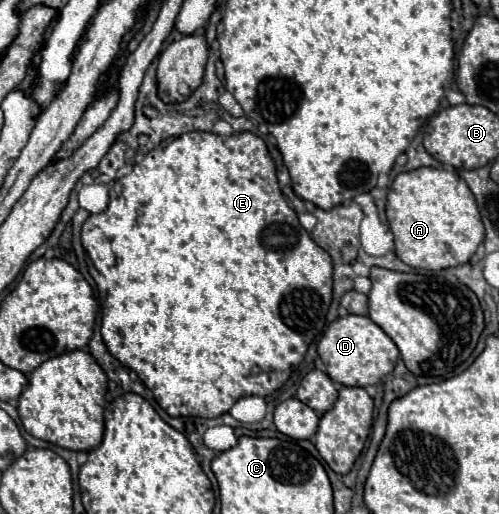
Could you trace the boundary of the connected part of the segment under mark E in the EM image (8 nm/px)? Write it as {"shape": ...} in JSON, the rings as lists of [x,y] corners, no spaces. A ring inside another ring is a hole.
{"shape":[[[187,132],[187,134],[181,134],[181,136],[177,136],[177,138],[167,138],[167,140],[163,140],[163,142],[161,142],[157,148],[153,148],[139,164],[135,164],[133,170],[131,170],[127,176],[123,176],[121,180],[117,178],[117,180],[111,184],[111,188],[109,188],[109,206],[107,206],[107,210],[101,212],[101,214],[91,214],[91,216],[85,220],[85,226],[83,226],[83,230],[81,230],[81,242],[83,242],[85,254],[89,256],[89,260],[91,260],[91,264],[93,264],[91,268],[95,268],[95,272],[93,272],[91,276],[93,276],[93,280],[95,280],[97,292],[99,292],[99,304],[101,304],[101,310],[103,310],[101,334],[103,334],[103,340],[105,340],[105,346],[107,346],[109,354],[115,356],[125,368],[137,372],[139,380],[153,392],[157,404],[159,404],[169,416],[217,418],[217,416],[229,412],[231,406],[233,406],[239,398],[243,398],[243,396],[251,396],[251,394],[255,394],[255,396],[269,396],[269,394],[273,394],[279,386],[285,384],[285,380],[287,380],[287,378],[293,374],[293,370],[301,364],[301,360],[303,360],[303,356],[305,356],[305,352],[307,352],[307,346],[315,340],[315,336],[317,336],[317,334],[323,330],[323,326],[325,326],[325,314],[327,314],[329,304],[331,304],[331,284],[333,284],[333,282],[331,282],[331,274],[333,274],[331,258],[329,258],[329,254],[327,254],[323,248],[315,246],[315,242],[311,240],[311,236],[301,228],[301,224],[299,224],[299,220],[297,220],[297,214],[287,206],[287,202],[285,202],[285,198],[283,198],[281,190],[279,190],[277,174],[275,174],[275,164],[273,164],[273,160],[271,160],[269,152],[267,152],[267,146],[265,146],[265,142],[263,142],[259,136],[255,136],[255,134],[251,134],[251,132],[239,132],[239,134],[231,134],[231,136],[217,136],[217,134],[211,134],[211,132]]]}

